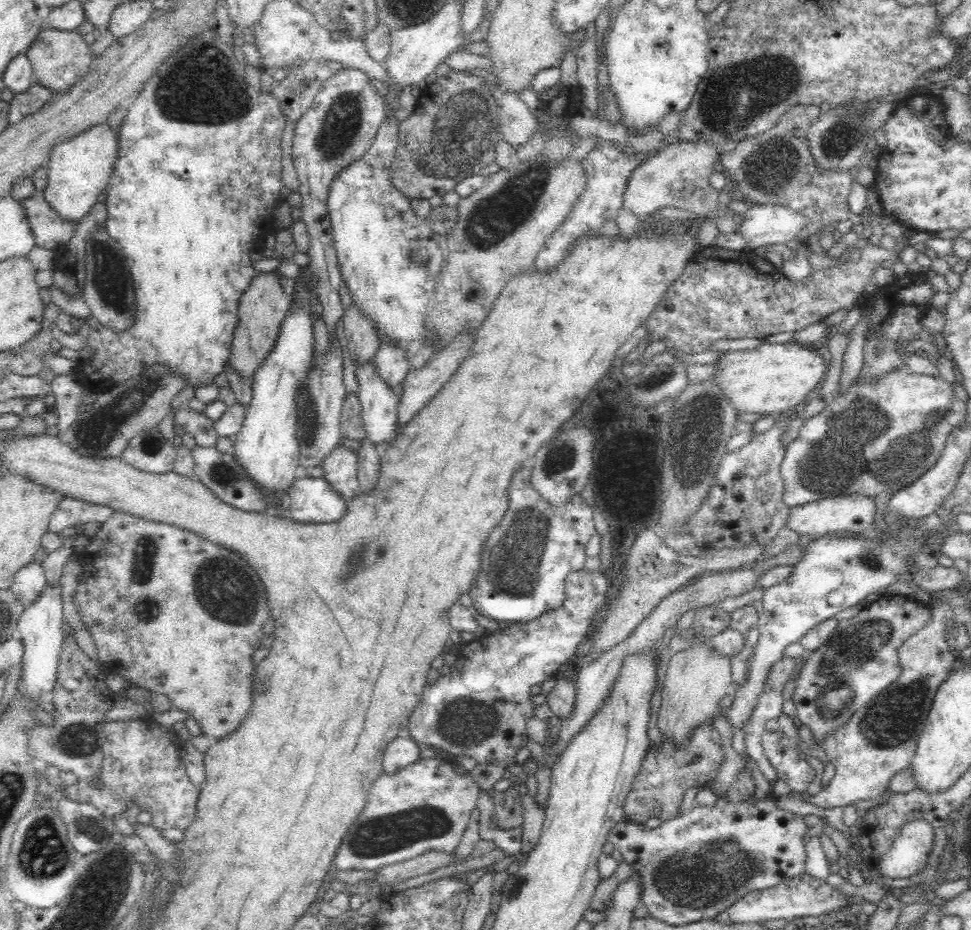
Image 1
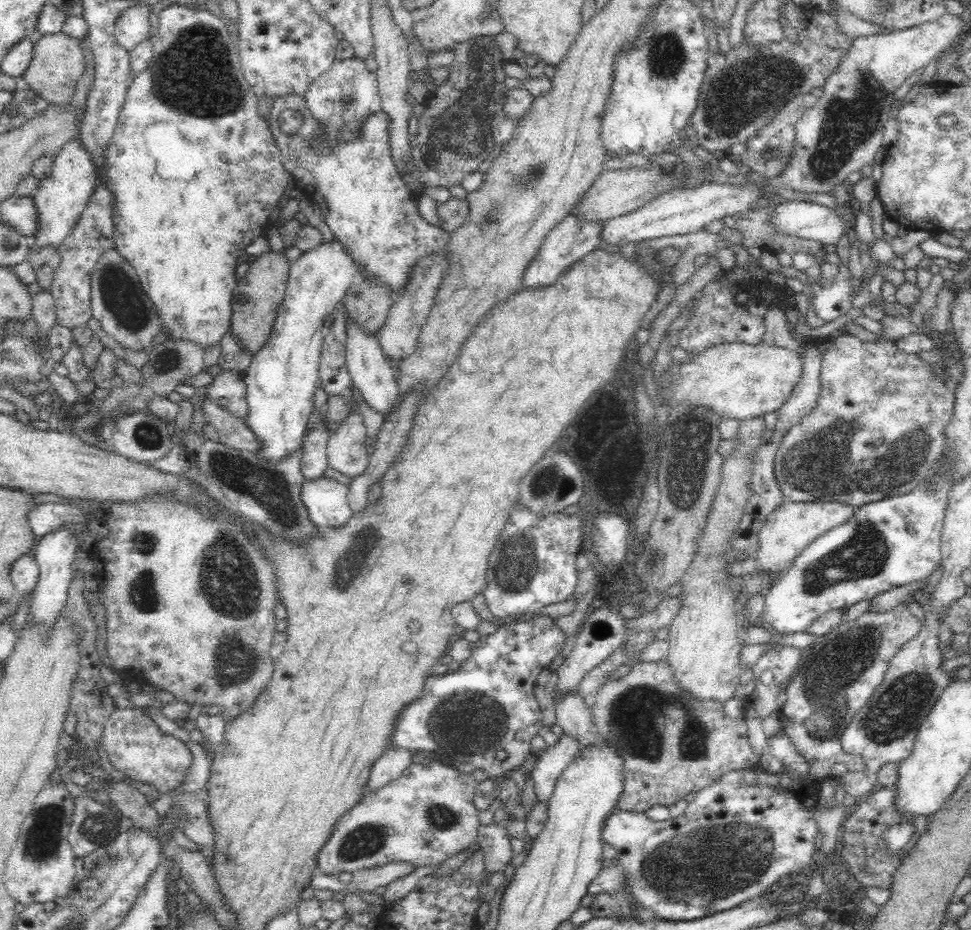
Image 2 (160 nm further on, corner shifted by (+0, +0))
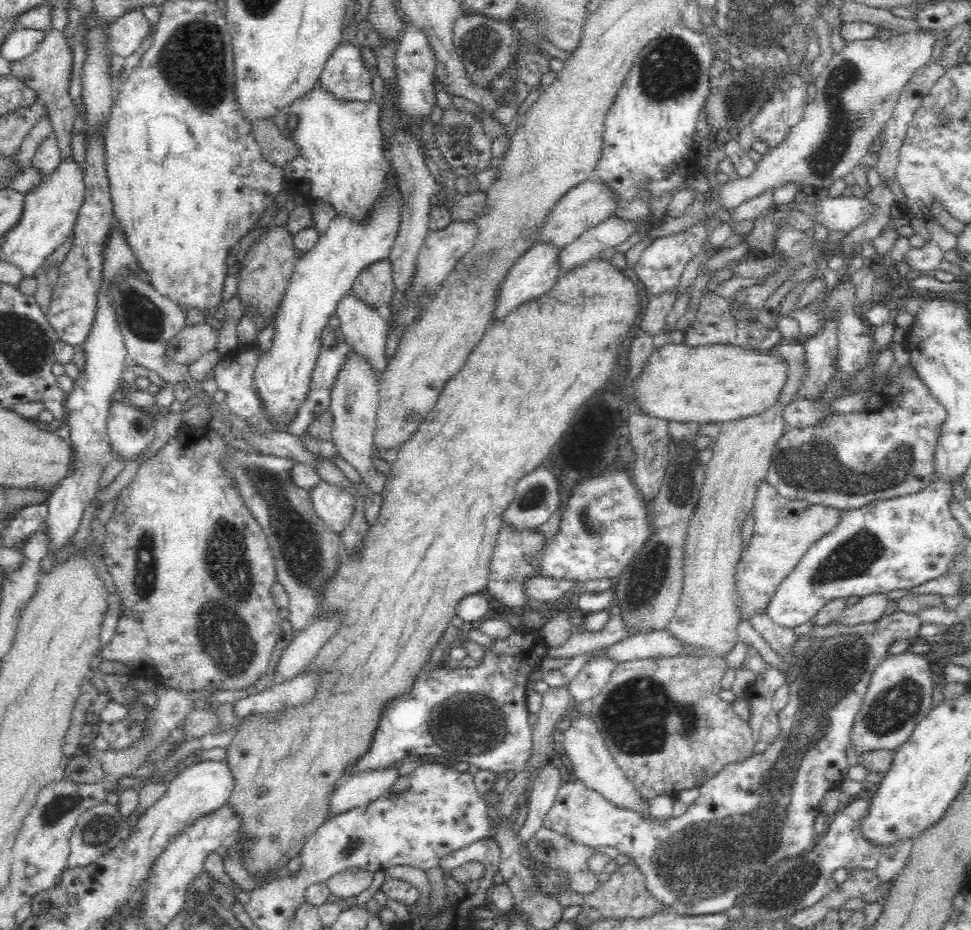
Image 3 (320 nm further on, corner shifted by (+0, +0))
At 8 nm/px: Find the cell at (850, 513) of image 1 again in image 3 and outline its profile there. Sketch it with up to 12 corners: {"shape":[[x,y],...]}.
{"shape":[[758,482],[735,600],[766,613],[778,586],[840,509]]}

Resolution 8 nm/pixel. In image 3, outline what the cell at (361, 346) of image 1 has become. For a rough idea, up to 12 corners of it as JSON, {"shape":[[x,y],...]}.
{"shape":[[391,262],[366,266],[351,290],[384,311],[394,290]]}

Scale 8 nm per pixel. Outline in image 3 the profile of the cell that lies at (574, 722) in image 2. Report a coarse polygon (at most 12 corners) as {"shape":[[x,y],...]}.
{"shape":[[591,717],[574,719],[559,747],[577,780],[618,808],[650,815]]}

